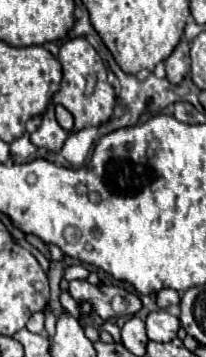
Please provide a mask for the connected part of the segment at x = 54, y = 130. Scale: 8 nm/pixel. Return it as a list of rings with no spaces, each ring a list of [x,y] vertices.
[[[50,105],[48,111],[44,113],[44,119],[42,119],[42,125],[38,127],[38,131],[30,133],[30,141],[36,147],[48,149],[48,151],[60,151],[66,137],[68,137],[68,131],[64,131],[54,117],[54,105]]]

